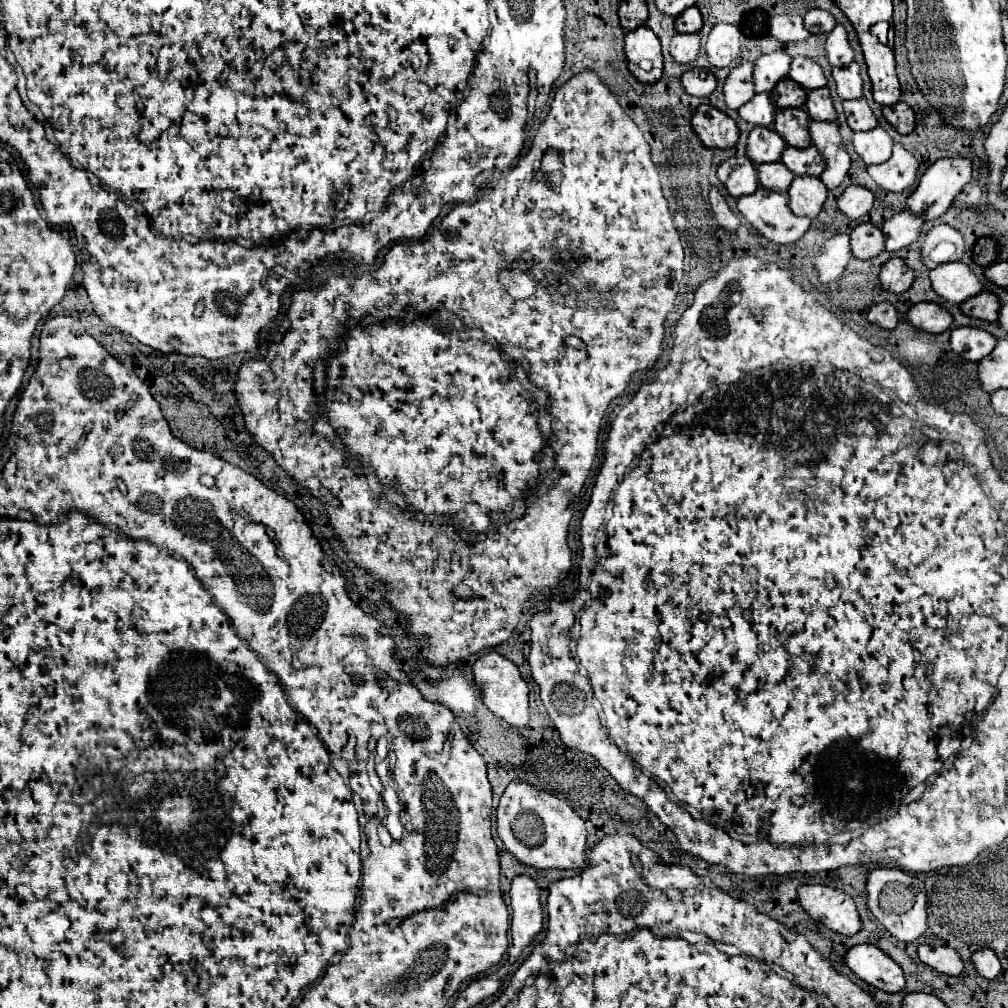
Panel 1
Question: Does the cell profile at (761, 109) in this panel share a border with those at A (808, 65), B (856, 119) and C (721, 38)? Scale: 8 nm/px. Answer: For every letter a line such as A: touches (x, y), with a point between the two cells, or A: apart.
A: apart
B: apart
C: apart

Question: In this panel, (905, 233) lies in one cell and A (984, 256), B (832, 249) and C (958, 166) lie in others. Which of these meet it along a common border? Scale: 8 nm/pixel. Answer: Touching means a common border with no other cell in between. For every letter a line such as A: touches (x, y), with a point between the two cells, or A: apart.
A: apart
B: apart
C: touches (915, 215)

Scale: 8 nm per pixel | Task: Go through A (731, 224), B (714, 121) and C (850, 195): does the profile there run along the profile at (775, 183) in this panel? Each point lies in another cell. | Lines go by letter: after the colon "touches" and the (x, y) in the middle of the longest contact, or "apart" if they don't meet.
A: apart
B: apart
C: apart

